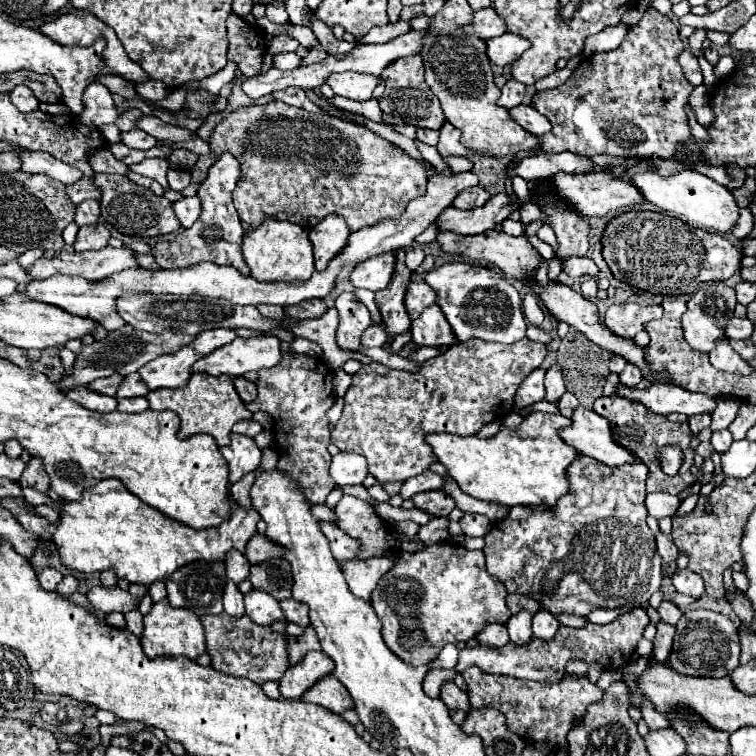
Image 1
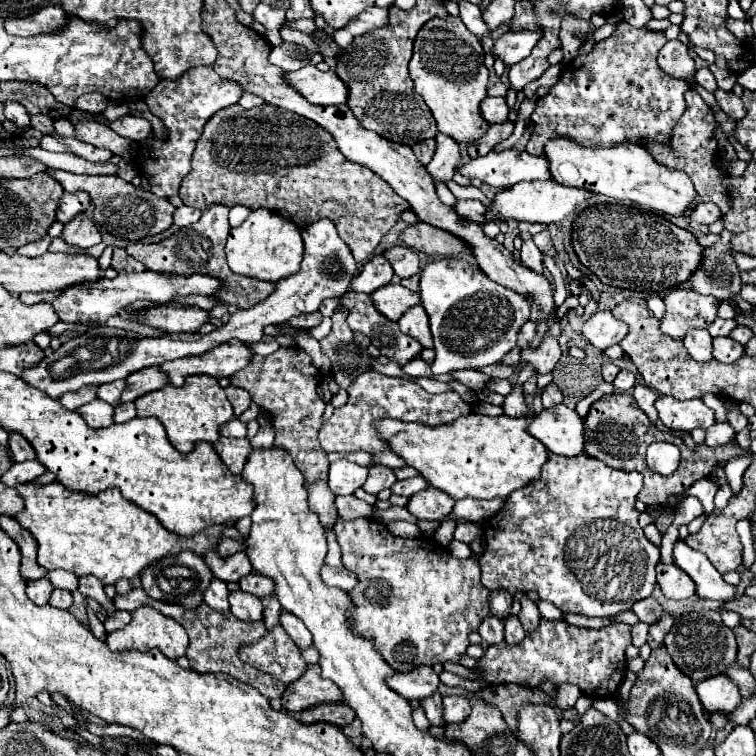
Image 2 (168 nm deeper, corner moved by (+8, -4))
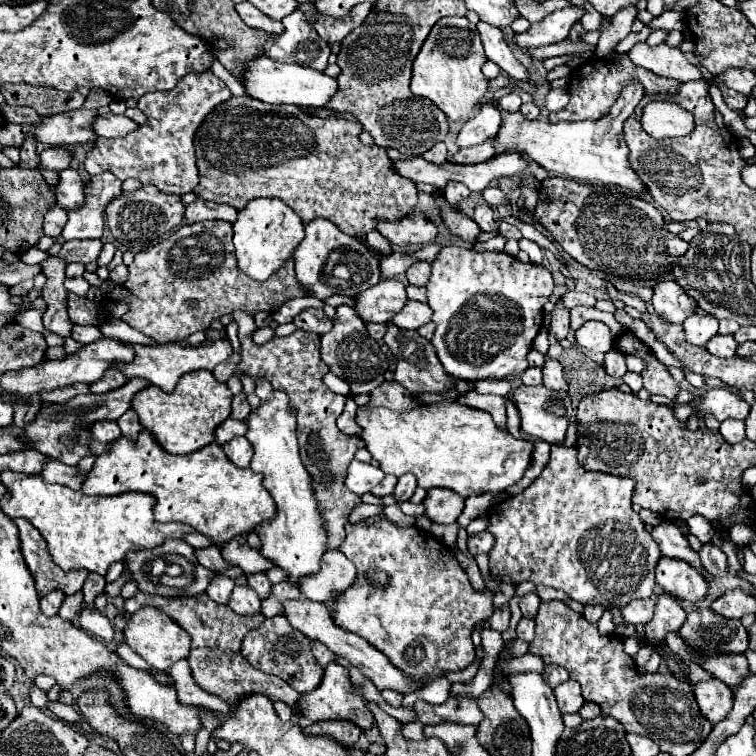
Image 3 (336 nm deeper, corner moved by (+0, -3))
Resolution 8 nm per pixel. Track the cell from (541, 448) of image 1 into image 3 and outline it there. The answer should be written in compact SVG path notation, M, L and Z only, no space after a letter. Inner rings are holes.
M441 401L431 405L421 405L411 411L391 411L387 407L357 407L355 421L361 427L359 437L365 441L365 449L379 461L383 473L387 475L403 475L413 473L417 477L417 485L423 489L445 487L461 497L471 497L479 493L501 493L513 483L517 483L529 467L533 443L515 439L513 435L505 435L495 427L493 417L487 411L479 411L457 401Z

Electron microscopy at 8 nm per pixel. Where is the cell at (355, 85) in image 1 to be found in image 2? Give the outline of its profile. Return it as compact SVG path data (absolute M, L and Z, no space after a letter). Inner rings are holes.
M313 64L297 70L297 72L287 72L287 80L295 84L295 88L311 102L311 104L345 104L349 98L349 90L343 84L343 80L333 72L321 72Z

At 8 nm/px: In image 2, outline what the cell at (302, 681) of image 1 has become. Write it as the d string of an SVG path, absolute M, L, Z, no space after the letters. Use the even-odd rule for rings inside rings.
M309 664L303 676L291 684L281 696L283 708L287 712L301 712L321 702L341 702L341 690L333 680L321 676L321 668L317 664Z

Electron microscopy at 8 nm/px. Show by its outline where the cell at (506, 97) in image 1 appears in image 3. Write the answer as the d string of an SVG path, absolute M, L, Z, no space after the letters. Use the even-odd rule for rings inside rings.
M483 105L479 115L471 117L459 131L457 135L457 147L463 149L463 147L473 147L473 145L479 145L483 143L485 139L493 137L497 133L497 127L501 125L501 115L495 107L489 107L489 105Z

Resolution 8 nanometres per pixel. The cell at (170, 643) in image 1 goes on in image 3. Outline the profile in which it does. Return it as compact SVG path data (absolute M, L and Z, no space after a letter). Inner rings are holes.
M141 607L139 611L135 611L131 615L131 621L123 629L123 635L125 635L125 643L159 671L167 671L175 661L185 659L189 655L189 647L191 647L189 633L155 607Z

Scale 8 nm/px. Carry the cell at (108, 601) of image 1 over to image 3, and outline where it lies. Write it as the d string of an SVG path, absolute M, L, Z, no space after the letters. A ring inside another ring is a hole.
M141 591L125 601L125 611L135 613L137 609L141 609L145 605L161 609L191 635L191 653L189 653L187 661L189 661L195 683L203 691L217 695L219 699L223 699L229 705L237 705L241 699L259 693L259 695L269 697L271 701L287 703L293 713L301 715L301 711L299 711L301 695L297 691L293 691L293 687L289 687L279 677L265 675L265 673L257 671L255 667L249 667L249 661L243 659L243 655L241 655L243 637L251 629L259 627L265 621L263 615L247 615L247 617L233 615L233 611L229 611L227 605L219 605L219 603L211 601L205 593L193 595L193 597L161 597L161 595L141 593Z

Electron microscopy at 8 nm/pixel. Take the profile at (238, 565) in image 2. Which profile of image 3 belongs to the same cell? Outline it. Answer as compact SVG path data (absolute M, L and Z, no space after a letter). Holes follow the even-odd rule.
M211 545L211 547L205 547L205 549L195 549L195 557L197 557L197 563L201 563L203 567L207 567L209 571L217 571L217 573L223 573L229 565L225 563L225 559L221 559L221 547L217 545Z

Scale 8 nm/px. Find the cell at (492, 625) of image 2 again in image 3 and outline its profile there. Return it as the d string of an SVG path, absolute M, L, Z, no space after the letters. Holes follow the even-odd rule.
M503 605L503 607L499 607L499 609L493 611L493 615L489 617L489 625L491 625L491 629L503 633L509 627L509 619L511 619L509 605Z

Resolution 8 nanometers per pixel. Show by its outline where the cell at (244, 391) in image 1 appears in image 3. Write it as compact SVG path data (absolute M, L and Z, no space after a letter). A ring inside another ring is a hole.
M245 393L235 395L235 397L233 397L233 403L231 403L231 415L229 415L229 417L243 421L249 413L251 413L251 407L249 407L249 403L247 403L247 399L245 399Z

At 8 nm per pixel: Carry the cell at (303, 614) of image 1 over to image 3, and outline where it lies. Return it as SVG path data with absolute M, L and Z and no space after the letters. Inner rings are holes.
M313 641L313 643L311 643L311 647L313 647L313 655L315 655L315 659L319 661L319 665L321 665L321 667L327 667L329 663L335 663L337 655L335 655L333 651L329 651L323 643Z

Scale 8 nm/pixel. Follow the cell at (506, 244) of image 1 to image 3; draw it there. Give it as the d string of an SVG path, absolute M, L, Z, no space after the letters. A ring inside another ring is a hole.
M417 211L399 221L377 221L377 231L399 247L429 245L437 237L437 227L425 215L417 215Z

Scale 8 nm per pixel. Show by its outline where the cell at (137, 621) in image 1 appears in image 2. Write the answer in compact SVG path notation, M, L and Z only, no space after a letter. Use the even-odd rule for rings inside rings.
M85 576L85 578L81 578L81 580L79 580L79 592L81 592L83 596L89 596L89 598L97 600L109 616L115 616L117 610L115 610L111 598L105 594L103 584L101 584L95 576Z

